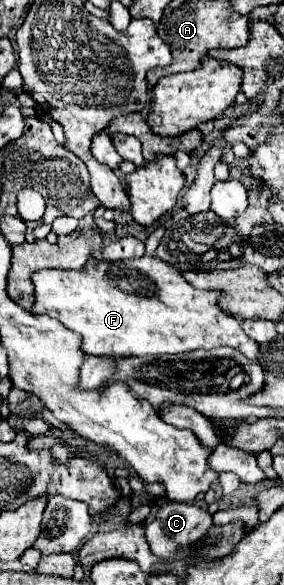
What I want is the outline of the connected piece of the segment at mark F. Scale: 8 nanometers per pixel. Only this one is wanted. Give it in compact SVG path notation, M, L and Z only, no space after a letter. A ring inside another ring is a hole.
M140 257L140 259L124 259L124 261L104 261L104 259L90 259L86 263L84 269L80 271L64 271L64 269L40 269L36 273L32 273L32 283L34 283L34 295L36 295L36 301L30 309L32 315L50 315L50 317L56 317L58 321L62 321L68 329L76 331L82 335L82 349L88 353L88 355L118 355L118 357L134 357L134 355L162 355L162 353L186 353L186 351L194 351L194 349L214 349L214 347L222 347L222 345L228 345L228 347L234 347L238 349L240 353L244 353L248 359L256 359L258 357L258 343L252 341L244 331L242 331L242 325L230 317L228 313L224 313L220 307L218 307L218 299L220 299L220 291L202 291L202 289L194 289L182 275L178 269L170 267L168 263L156 259L156 257Z

